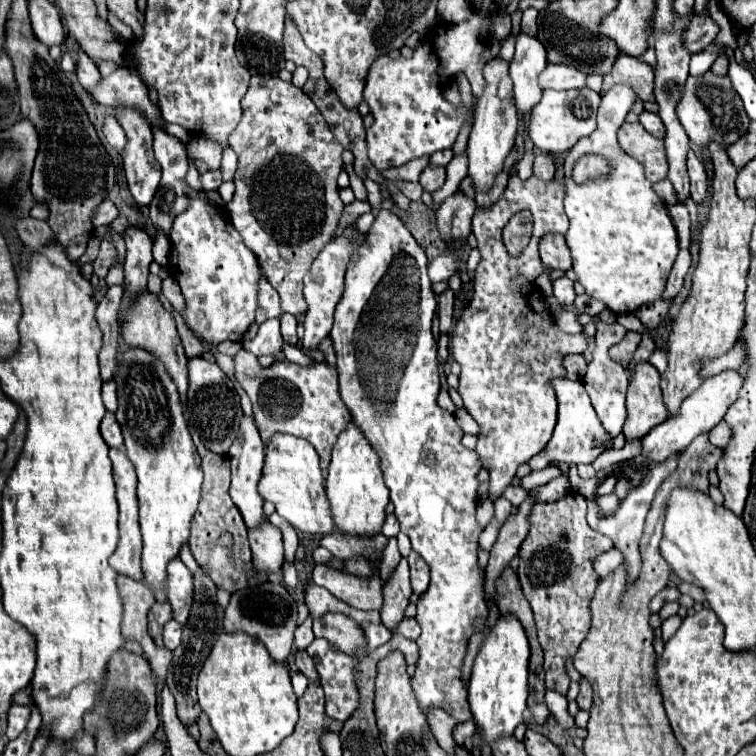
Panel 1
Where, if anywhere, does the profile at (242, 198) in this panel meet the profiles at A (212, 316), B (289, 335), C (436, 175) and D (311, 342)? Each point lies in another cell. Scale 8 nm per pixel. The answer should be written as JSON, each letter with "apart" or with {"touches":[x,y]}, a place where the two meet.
{"A":{"touches":[242,240]},"B":{"touches":[289,312]},"C":"apart","D":{"touches":[308,272]}}

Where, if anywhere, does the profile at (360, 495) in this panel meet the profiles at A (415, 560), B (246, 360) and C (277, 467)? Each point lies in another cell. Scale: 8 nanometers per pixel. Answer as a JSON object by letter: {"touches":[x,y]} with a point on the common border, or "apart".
{"A":"apart","B":{"touches":[335,443]},"C":{"touches":[329,503]}}

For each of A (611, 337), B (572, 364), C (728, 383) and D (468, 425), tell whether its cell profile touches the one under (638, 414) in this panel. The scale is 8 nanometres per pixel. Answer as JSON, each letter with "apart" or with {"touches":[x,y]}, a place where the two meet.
{"A":{"touches":[626,403]},"B":"apart","C":{"touches":[655,426]},"D":"apart"}

